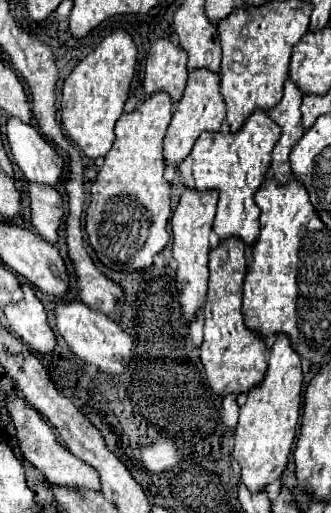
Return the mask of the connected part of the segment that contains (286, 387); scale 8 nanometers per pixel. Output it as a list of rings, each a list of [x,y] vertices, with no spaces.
[[[277,336],[271,348],[265,380],[247,394],[247,402],[241,406],[239,422],[235,428],[235,448],[231,452],[231,456],[241,466],[241,482],[253,494],[265,490],[269,484],[279,480],[289,462],[289,452],[299,422],[301,386],[301,358],[291,348],[291,342],[285,340],[285,336]]]

